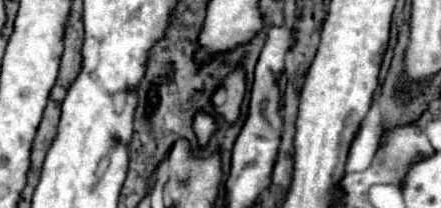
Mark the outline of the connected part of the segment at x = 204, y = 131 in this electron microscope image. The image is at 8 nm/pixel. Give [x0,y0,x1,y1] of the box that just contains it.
[193,114,217,146]

